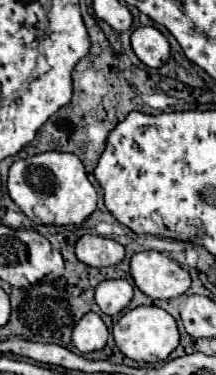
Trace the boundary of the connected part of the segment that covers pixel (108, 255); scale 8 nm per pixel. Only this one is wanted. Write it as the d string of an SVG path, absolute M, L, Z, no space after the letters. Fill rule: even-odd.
M81 236L75 244L75 256L77 260L81 260L87 266L95 266L95 268L103 268L103 266L113 266L117 262L121 262L125 254L125 248L111 240L111 238L103 238L103 236Z

